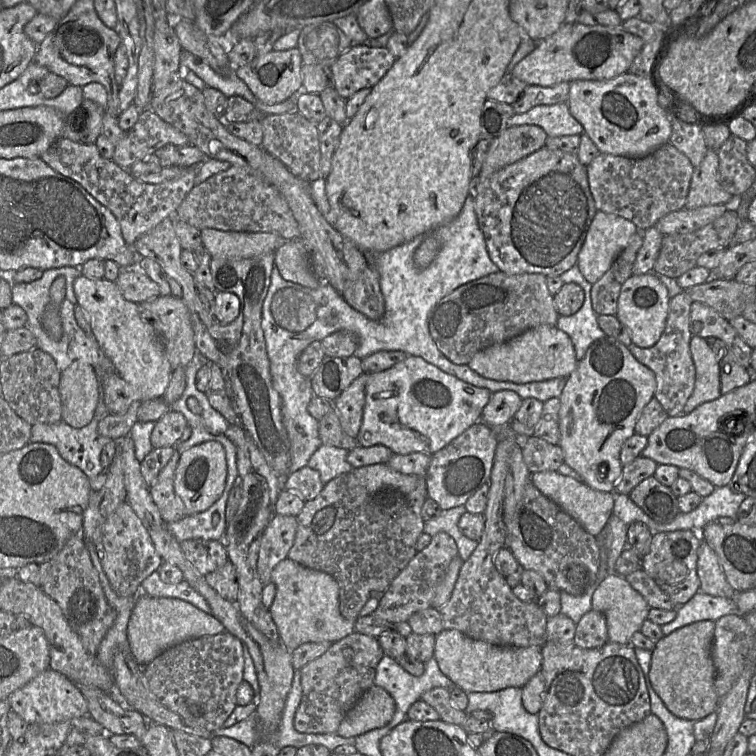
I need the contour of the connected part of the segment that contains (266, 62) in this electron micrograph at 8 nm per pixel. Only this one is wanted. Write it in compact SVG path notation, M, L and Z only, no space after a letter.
M296 47L284 51L271 50L263 56L257 56L252 62L237 68L234 72L257 99L265 104L273 105L282 103L302 89L302 65L302 56Z

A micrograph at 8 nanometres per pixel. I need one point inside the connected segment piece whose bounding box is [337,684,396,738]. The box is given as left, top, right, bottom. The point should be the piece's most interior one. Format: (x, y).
(375, 708)

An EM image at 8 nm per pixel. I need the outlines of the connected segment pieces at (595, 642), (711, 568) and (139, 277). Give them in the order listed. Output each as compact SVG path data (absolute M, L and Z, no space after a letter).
M590 609L576 624L573 637L575 645L581 648L600 648L608 643L606 618L603 613Z
M704 541L698 549L697 574L702 592L735 601L737 592L728 583L716 553Z
M137 267L123 268L116 284L124 299L136 304L160 296L159 285Z

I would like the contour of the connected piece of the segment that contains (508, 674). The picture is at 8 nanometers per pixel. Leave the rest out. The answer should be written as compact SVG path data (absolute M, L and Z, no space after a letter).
M456 629L436 635L433 657L442 673L465 692L494 692L508 687L522 688L541 671L543 656L536 646L497 646L473 639Z

